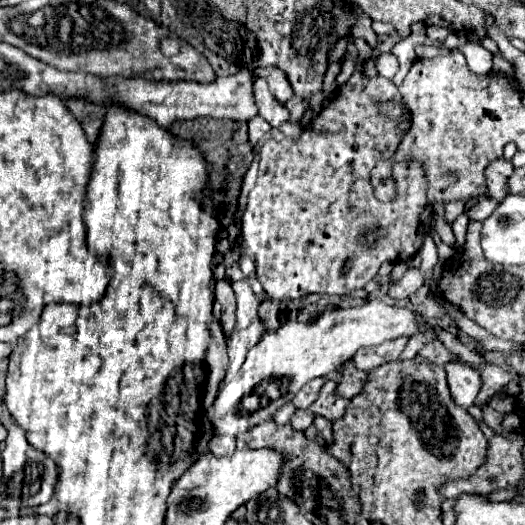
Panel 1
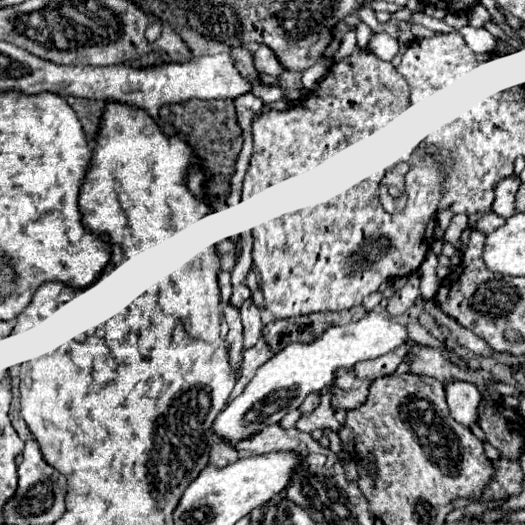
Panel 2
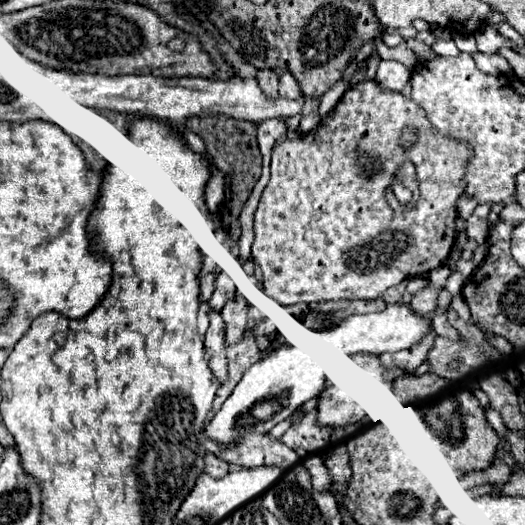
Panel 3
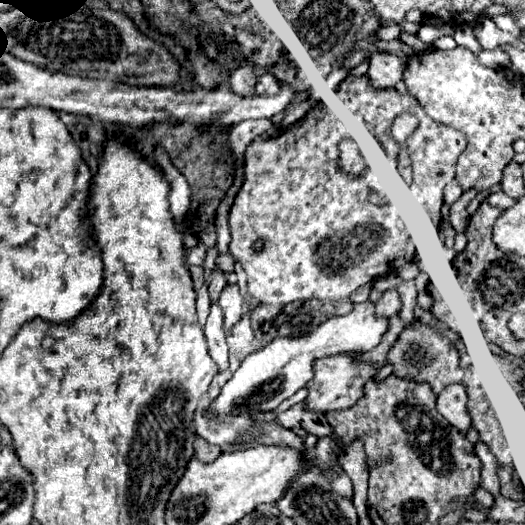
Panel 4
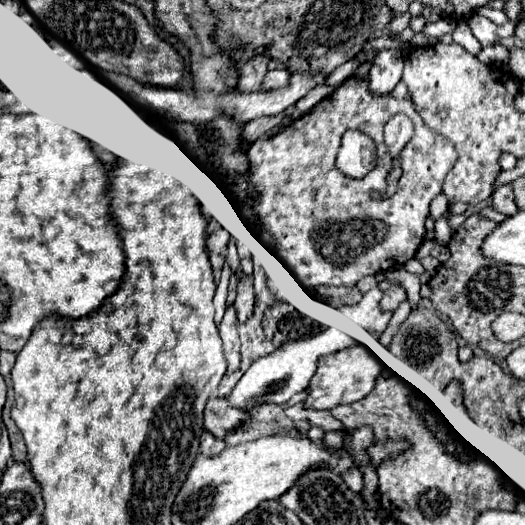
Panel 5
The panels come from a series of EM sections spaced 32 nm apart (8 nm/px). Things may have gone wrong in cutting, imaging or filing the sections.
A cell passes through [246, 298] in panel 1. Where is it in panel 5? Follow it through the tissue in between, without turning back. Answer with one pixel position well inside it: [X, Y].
[245, 296]

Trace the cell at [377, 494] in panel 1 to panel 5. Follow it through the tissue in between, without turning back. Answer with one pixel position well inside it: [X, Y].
[457, 470]

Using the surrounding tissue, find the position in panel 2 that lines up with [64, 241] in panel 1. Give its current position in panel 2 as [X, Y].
[56, 223]

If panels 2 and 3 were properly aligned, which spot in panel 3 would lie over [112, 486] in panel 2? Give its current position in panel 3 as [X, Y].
[98, 491]

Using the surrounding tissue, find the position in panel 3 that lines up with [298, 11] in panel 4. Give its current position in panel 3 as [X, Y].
[305, 18]

